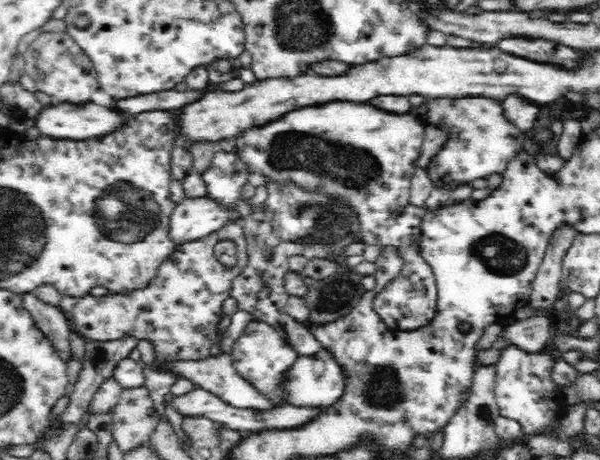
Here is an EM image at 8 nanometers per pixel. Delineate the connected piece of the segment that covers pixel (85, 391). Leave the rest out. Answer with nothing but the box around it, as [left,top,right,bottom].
[60,336,138,430]

